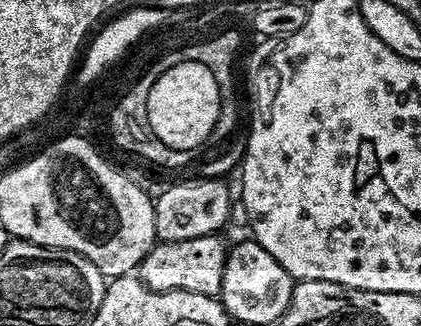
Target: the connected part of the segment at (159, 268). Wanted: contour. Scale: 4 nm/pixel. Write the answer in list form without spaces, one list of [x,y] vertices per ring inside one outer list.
[[[213,234],[153,244],[138,269],[141,282],[155,292],[190,290],[194,294],[219,297],[229,249],[222,237],[223,235]]]

